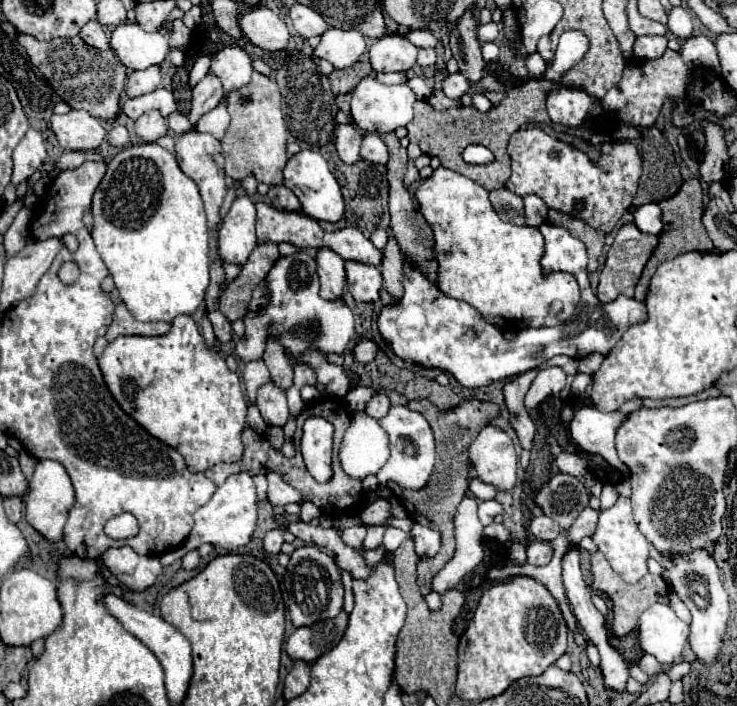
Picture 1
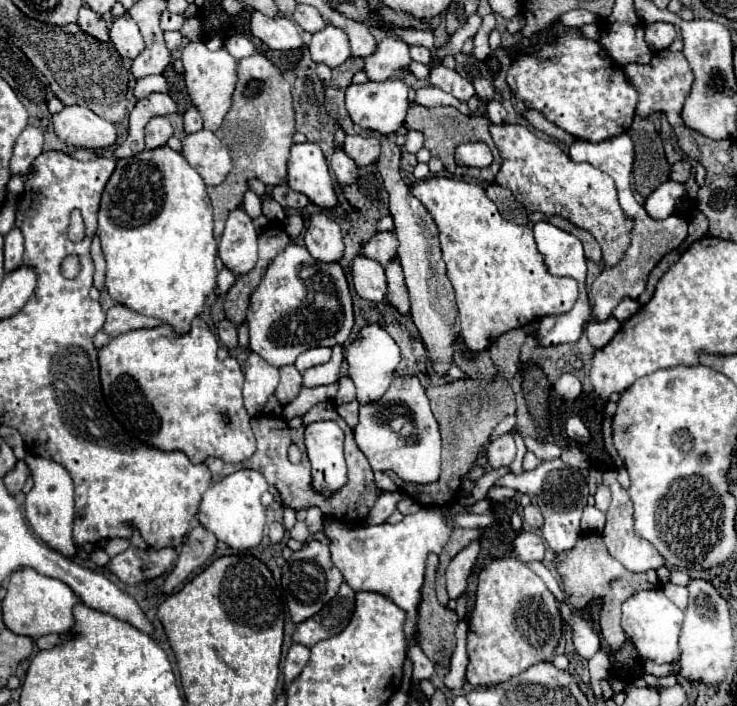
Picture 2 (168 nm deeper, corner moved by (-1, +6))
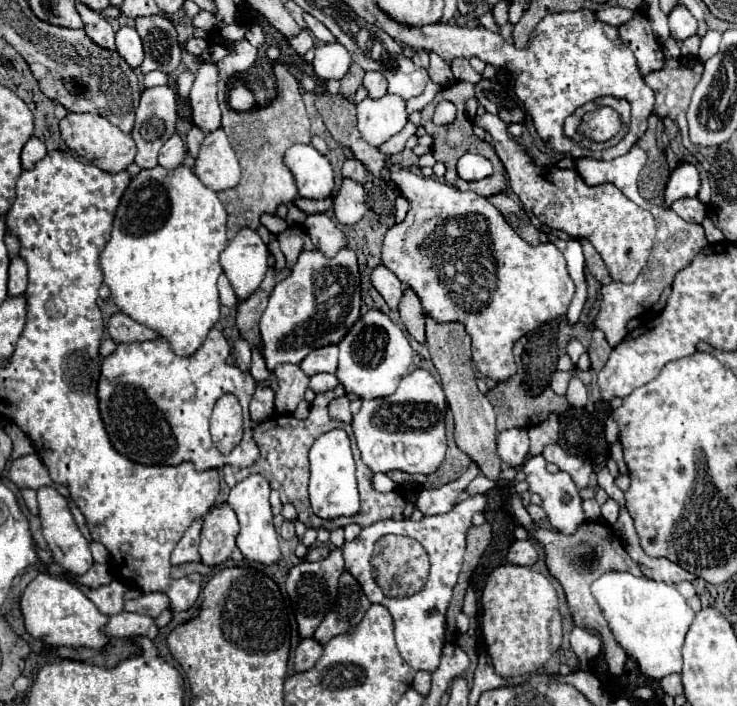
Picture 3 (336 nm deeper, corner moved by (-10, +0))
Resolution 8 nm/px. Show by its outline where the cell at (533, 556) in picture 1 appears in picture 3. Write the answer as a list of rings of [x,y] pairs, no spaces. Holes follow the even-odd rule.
[[[514,541],[512,547],[508,549],[508,555],[506,555],[508,563],[512,565],[534,565],[538,561],[538,553],[536,553],[536,547],[532,541]]]

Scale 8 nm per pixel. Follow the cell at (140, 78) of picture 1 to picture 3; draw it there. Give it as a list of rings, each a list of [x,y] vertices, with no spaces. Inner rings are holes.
[[[154,15],[154,17],[136,17],[136,31],[142,39],[142,45],[144,45],[144,63],[140,65],[140,71],[142,73],[148,73],[148,71],[164,71],[164,73],[170,73],[174,71],[178,65],[180,65],[180,43],[176,39],[176,29],[172,25],[170,19],[166,17],[160,17],[160,15]]]

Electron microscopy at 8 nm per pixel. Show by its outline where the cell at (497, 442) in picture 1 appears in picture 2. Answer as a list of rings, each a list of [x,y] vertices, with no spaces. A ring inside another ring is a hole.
[[[505,433],[501,437],[497,437],[495,441],[489,443],[487,447],[487,461],[491,465],[491,469],[499,469],[499,467],[507,467],[511,465],[515,459],[515,441],[513,435]]]

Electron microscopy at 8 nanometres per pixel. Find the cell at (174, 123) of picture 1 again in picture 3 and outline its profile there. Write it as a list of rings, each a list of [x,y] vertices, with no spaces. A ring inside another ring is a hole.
[[[162,85],[162,87],[150,87],[144,89],[142,97],[140,97],[140,105],[136,109],[136,125],[132,129],[132,139],[136,141],[138,147],[138,155],[136,155],[136,165],[140,169],[152,169],[158,157],[160,147],[174,135],[176,131],[176,119],[178,119],[178,107],[176,107],[176,95],[172,91],[172,87]]]

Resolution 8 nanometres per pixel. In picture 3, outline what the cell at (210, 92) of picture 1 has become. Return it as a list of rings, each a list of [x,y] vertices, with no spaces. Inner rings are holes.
[[[192,127],[188,131],[188,135],[186,135],[186,151],[188,151],[188,155],[192,155],[196,159],[202,141],[204,141],[204,133],[198,127]]]

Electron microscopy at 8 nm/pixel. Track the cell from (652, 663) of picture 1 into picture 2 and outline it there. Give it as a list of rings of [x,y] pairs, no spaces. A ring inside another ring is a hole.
[[[645,661],[645,671],[655,675],[655,677],[665,677],[665,675],[671,675],[671,665],[659,665],[659,663],[653,663],[653,661]]]

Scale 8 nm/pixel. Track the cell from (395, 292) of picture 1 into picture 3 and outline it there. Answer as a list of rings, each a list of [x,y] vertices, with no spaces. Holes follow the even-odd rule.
[[[406,289],[400,305],[398,305],[398,311],[400,311],[400,319],[402,323],[406,325],[408,333],[418,341],[418,343],[426,343],[426,337],[424,337],[424,311],[422,311],[422,305],[420,305],[420,299],[416,297],[416,293],[412,289]]]

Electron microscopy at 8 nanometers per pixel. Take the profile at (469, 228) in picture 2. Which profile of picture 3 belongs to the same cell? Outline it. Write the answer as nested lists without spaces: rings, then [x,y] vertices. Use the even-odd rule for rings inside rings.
[[[388,163],[388,169],[390,169],[390,181],[396,183],[398,191],[408,199],[410,211],[408,211],[406,219],[402,223],[396,223],[384,237],[384,247],[382,247],[384,267],[388,267],[406,287],[410,287],[418,295],[426,317],[432,317],[436,323],[462,323],[464,325],[464,329],[466,329],[466,333],[470,335],[470,341],[472,341],[472,357],[474,357],[474,365],[476,365],[480,375],[494,379],[494,381],[508,381],[516,373],[516,363],[514,363],[514,353],[512,353],[514,343],[522,335],[526,335],[528,331],[536,329],[538,325],[548,323],[548,321],[564,315],[572,297],[574,297],[574,283],[572,283],[572,279],[566,271],[566,259],[562,257],[562,253],[556,249],[554,243],[540,243],[540,245],[534,247],[534,245],[528,245],[526,241],[522,241],[514,233],[514,229],[504,221],[500,211],[486,197],[480,197],[478,193],[472,193],[472,191],[458,191],[456,187],[452,187],[448,183],[440,183],[440,181],[434,181],[434,179],[414,175],[412,171],[406,171],[406,169],[402,169],[400,165],[394,165],[394,163]]]

